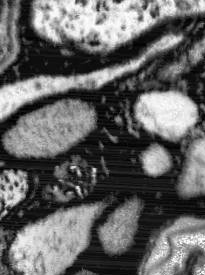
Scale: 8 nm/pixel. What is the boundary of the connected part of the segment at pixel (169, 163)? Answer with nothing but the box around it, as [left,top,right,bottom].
[138,140,174,180]

